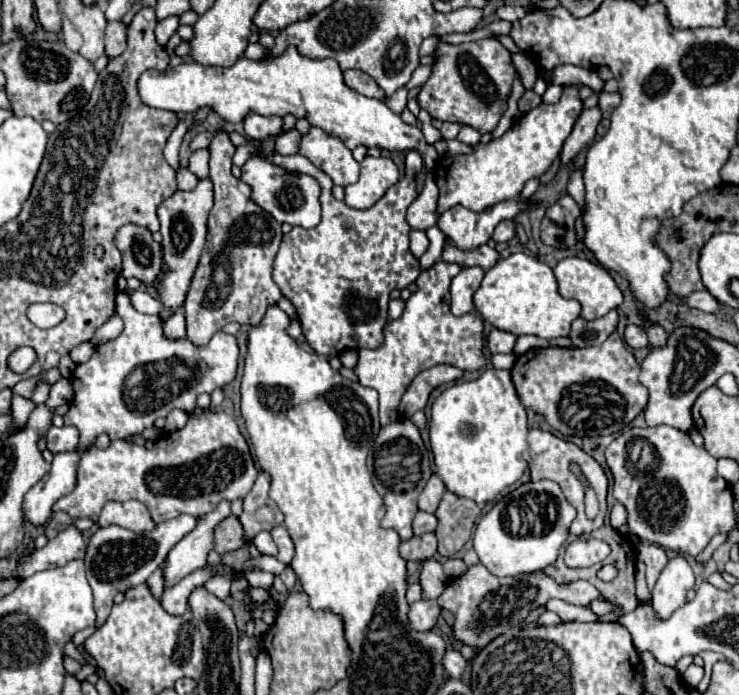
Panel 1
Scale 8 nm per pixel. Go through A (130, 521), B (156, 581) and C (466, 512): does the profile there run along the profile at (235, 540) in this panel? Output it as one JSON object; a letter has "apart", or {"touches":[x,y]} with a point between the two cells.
{"A":"apart","B":"apart","C":"apart"}

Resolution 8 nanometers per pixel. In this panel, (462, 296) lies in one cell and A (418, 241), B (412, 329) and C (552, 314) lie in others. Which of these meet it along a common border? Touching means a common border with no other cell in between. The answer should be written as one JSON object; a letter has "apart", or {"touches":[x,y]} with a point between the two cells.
{"A":"apart","B":{"touches":[448,298]},"C":{"touches":[475,290]}}

